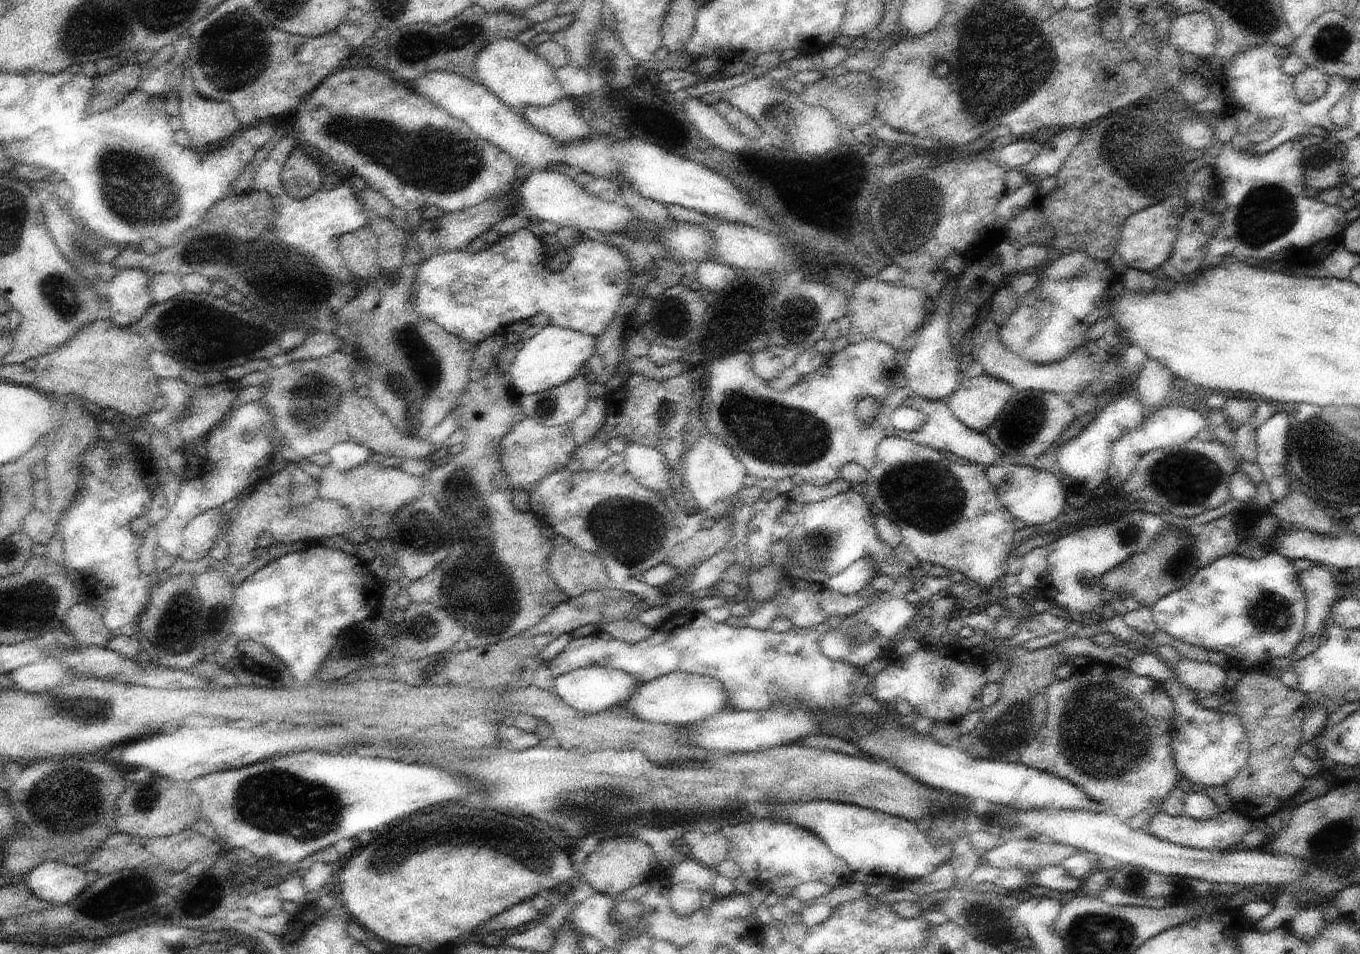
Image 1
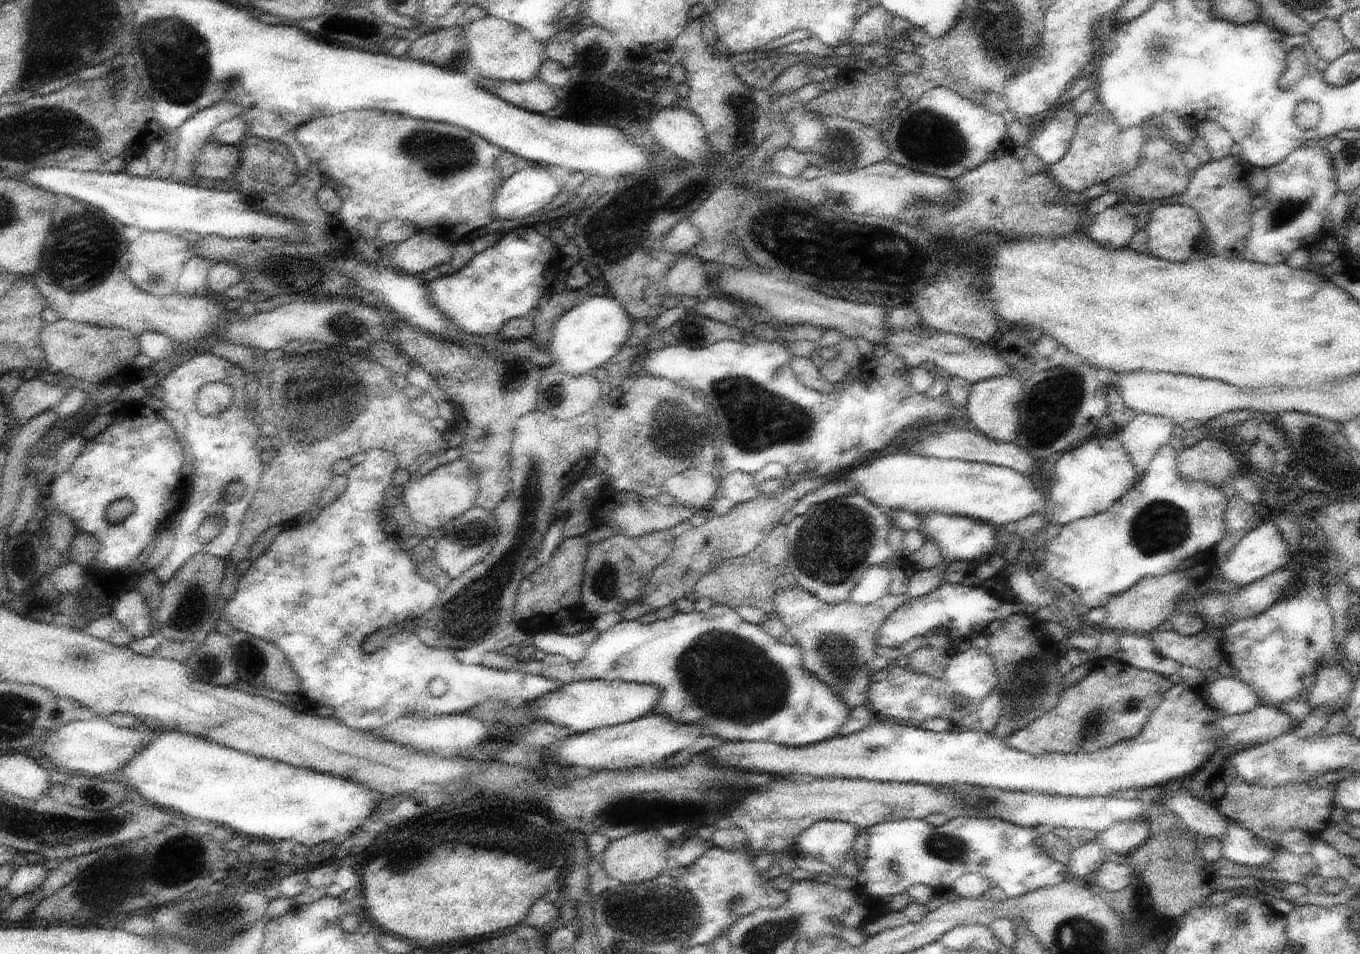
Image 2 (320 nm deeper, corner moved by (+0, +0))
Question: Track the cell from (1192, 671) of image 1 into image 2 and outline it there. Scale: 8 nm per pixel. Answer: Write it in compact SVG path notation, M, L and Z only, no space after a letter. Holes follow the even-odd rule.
M1218 678L1205 685L1204 692L1224 715L1249 713L1260 704L1256 693L1238 678Z

